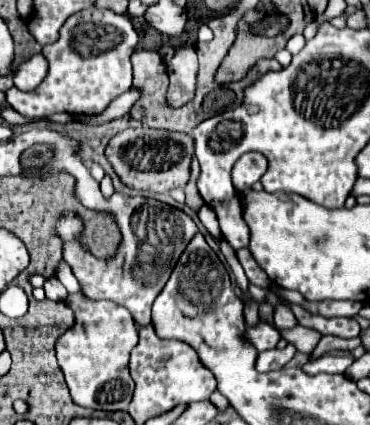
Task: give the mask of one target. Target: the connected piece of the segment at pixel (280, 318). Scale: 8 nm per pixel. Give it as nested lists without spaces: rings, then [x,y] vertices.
[[[280,297],[280,299],[282,299],[282,301],[274,305],[274,323],[276,323],[278,329],[290,329],[290,327],[298,325],[298,321],[296,321],[292,309],[286,305],[284,297]]]

